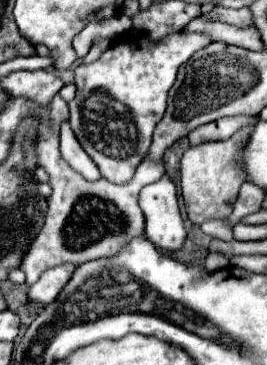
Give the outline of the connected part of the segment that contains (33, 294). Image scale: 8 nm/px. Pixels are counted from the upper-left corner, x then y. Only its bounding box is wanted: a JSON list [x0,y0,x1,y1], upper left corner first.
[28,264,76,308]

